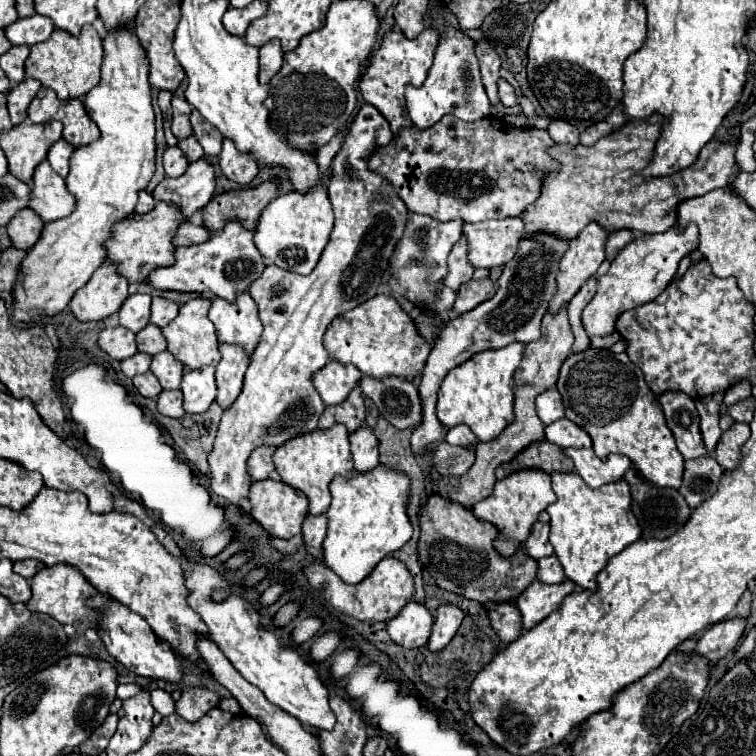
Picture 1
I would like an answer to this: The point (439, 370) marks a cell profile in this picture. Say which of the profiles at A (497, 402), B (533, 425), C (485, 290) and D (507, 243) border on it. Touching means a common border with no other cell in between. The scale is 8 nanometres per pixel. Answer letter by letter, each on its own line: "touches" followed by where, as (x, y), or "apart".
A: touches (458, 365)
B: touches (539, 329)
C: touches (482, 302)
D: touches (515, 253)

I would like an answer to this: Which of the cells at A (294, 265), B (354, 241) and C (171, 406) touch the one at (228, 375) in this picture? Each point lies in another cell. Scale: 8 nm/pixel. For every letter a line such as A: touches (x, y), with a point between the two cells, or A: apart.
A: apart
B: touches (242, 384)
C: apart

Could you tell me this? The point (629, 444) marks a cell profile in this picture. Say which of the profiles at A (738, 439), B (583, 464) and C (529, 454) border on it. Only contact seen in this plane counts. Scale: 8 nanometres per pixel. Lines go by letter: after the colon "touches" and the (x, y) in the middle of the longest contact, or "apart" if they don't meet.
A: apart
B: touches (598, 456)
C: touches (553, 443)

